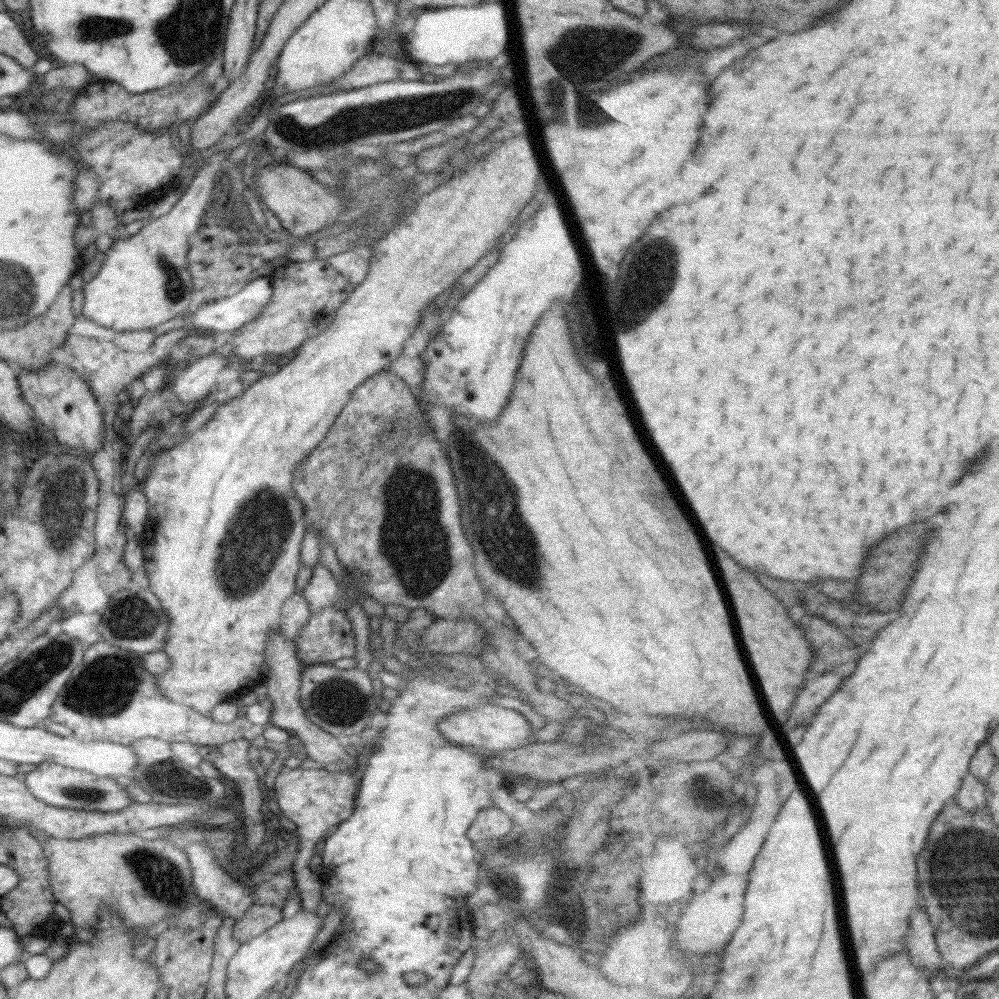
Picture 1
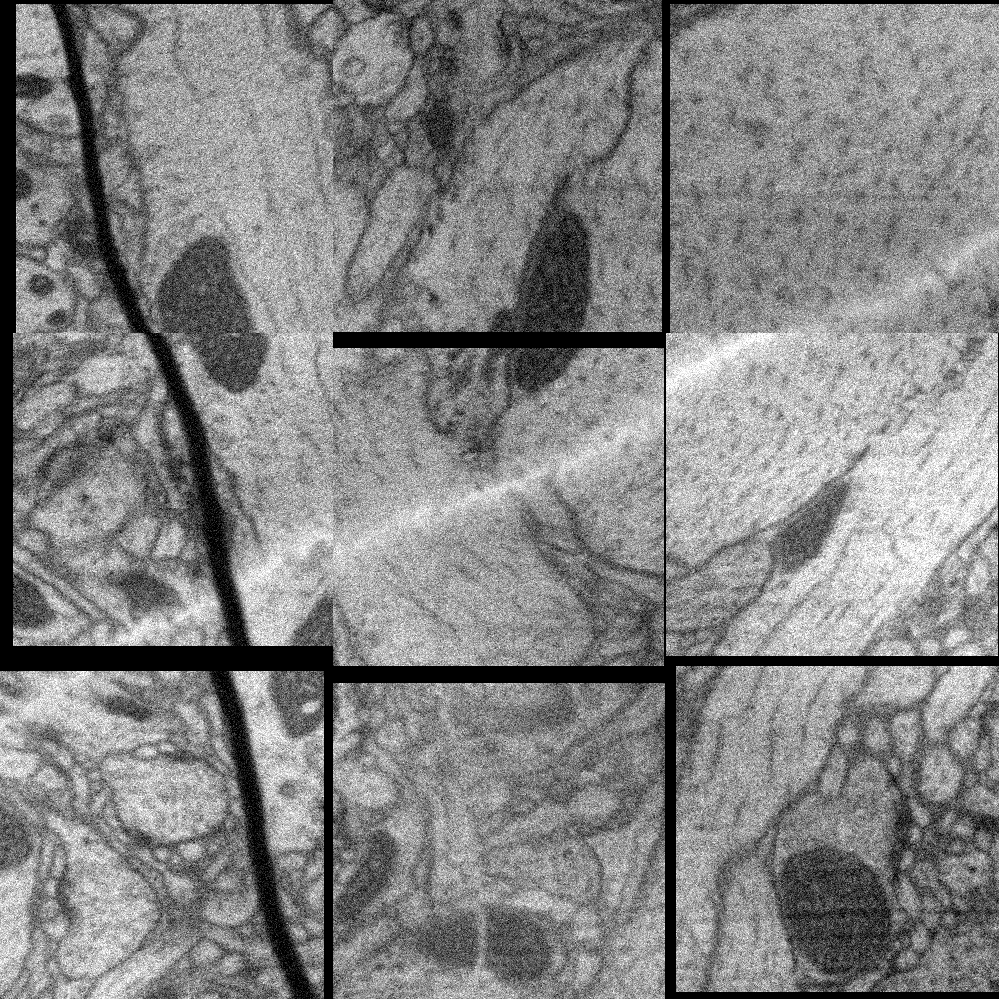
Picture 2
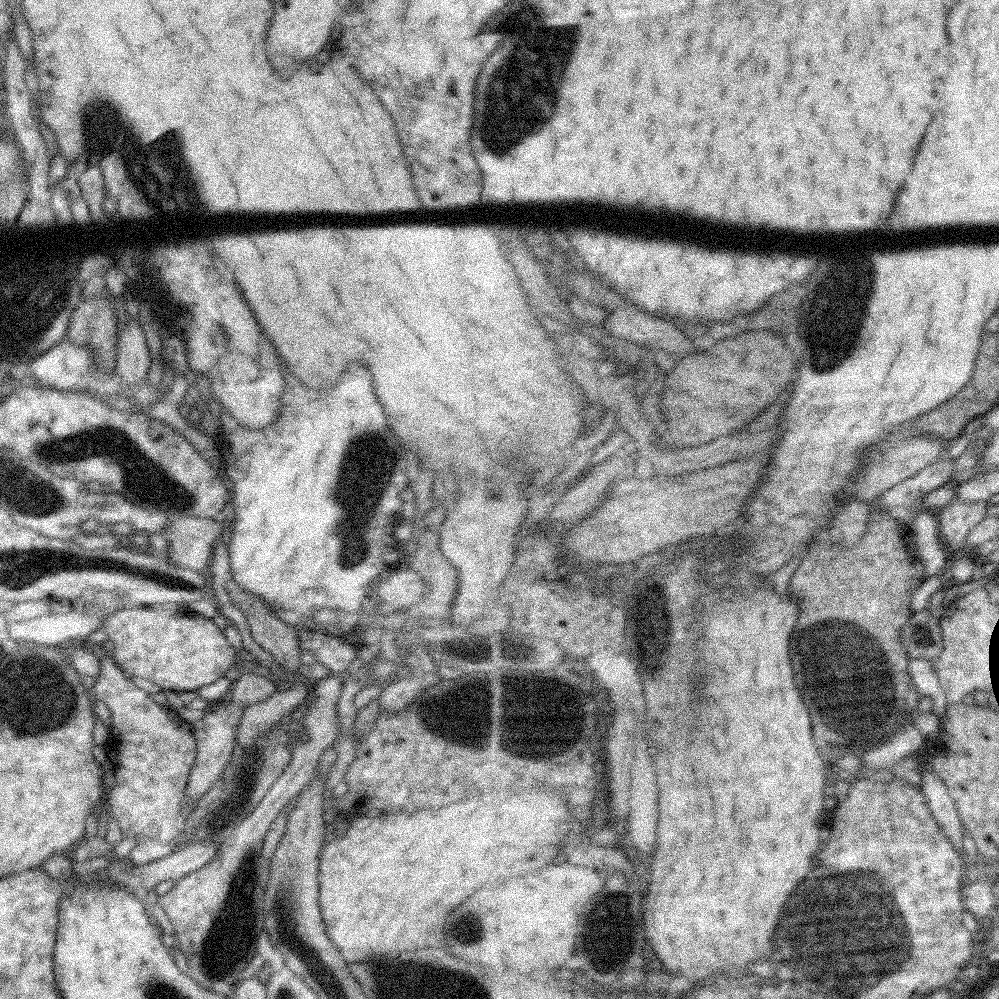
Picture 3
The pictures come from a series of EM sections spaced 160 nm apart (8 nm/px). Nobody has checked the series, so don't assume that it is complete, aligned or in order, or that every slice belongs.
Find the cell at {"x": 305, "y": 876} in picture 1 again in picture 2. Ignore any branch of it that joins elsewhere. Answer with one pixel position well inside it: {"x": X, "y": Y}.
{"x": 176, "y": 797}

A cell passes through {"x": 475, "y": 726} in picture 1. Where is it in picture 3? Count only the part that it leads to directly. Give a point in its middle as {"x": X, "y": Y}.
{"x": 402, "y": 589}

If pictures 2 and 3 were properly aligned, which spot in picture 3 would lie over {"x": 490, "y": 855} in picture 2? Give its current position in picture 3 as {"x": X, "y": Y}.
{"x": 506, "y": 626}

